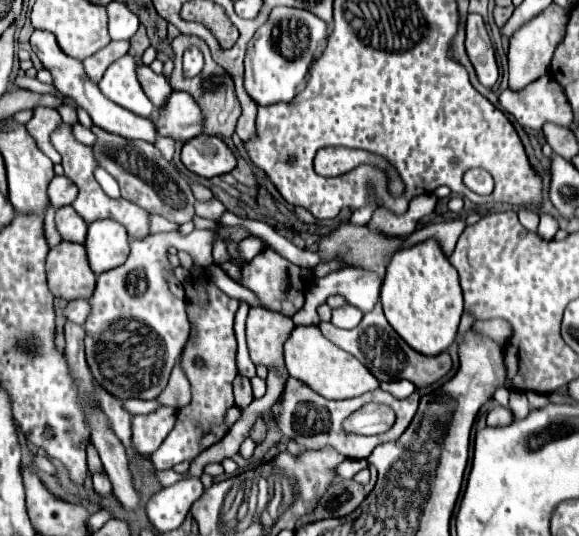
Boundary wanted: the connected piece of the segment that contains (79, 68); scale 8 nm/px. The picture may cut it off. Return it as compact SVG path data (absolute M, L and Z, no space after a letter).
M33 31L33 35L31 35L31 47L33 47L35 55L41 59L43 67L49 69L49 73L53 75L53 87L55 87L61 95L71 97L79 107L83 107L83 109L89 113L89 117L93 119L95 125L99 125L101 129L105 129L105 131L109 131L109 133L117 133L117 135L121 135L121 137L127 137L127 139L143 139L143 141L149 141L149 143L155 141L155 137L157 137L155 125L153 125L149 119L143 119L143 117L139 117L139 115L135 115L135 113L131 113L131 111L127 111L127 109L121 109L117 103L109 101L109 99L99 91L97 83L93 83L93 81L89 79L89 75L87 75L85 69L83 69L83 63L67 57L67 55L59 49L53 33L49 33L49 31Z

